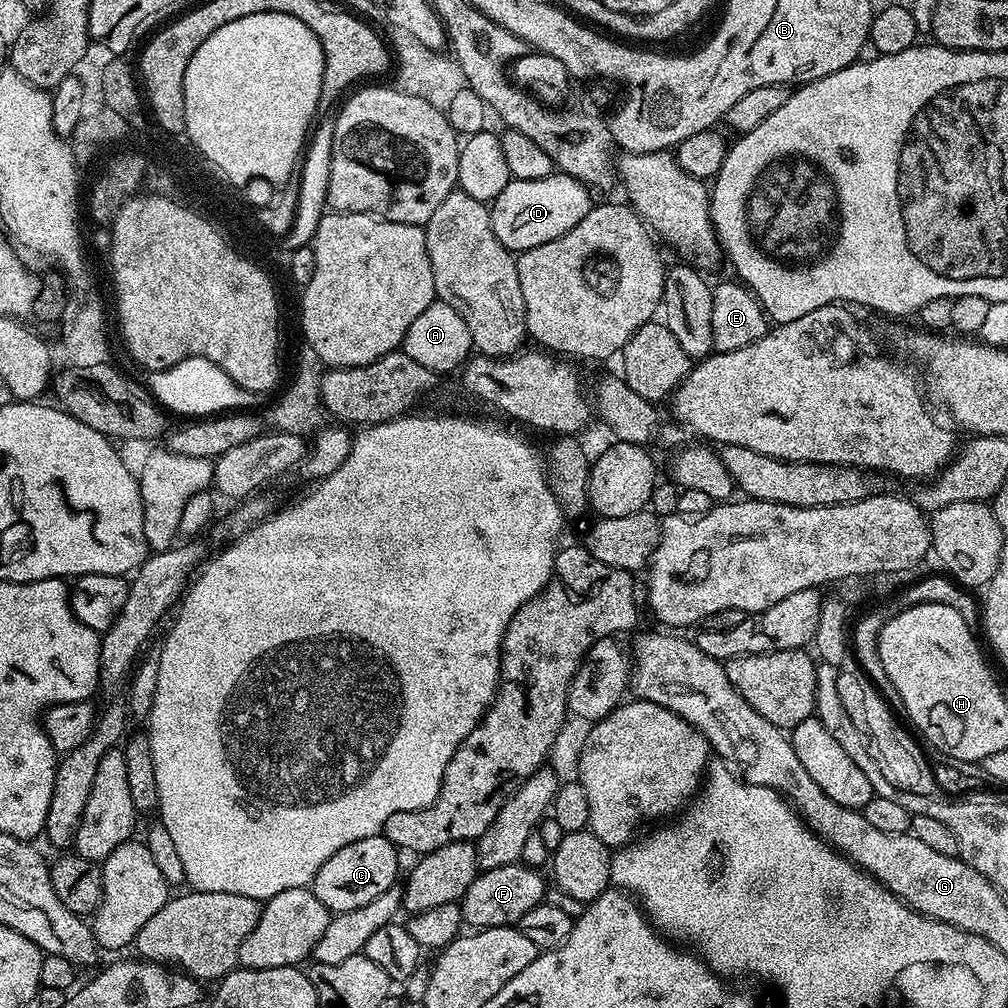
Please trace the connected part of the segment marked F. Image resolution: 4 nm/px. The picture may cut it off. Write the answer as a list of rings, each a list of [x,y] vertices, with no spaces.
[[[523,862],[481,871],[474,878],[474,882],[470,882],[470,890],[466,890],[466,894],[458,902],[465,925],[472,930],[519,925],[522,914],[534,910],[534,906],[545,903],[544,880],[540,875],[537,869]]]

